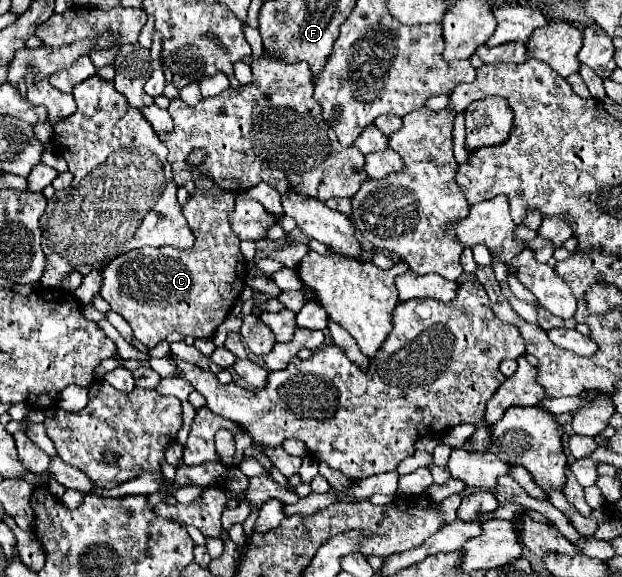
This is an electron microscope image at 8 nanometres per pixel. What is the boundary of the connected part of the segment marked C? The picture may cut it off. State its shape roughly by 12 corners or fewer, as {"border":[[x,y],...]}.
{"border":[[195,178],[195,244],[131,250],[101,298],[155,348],[213,338],[247,280],[235,194]]}

